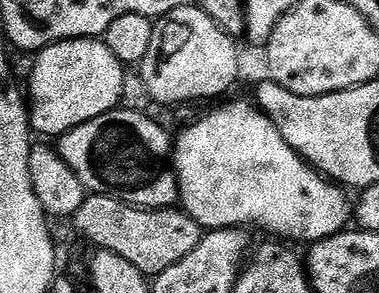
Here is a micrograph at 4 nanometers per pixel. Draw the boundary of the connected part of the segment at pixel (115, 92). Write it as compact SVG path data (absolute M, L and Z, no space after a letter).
M99 38L67 39L52 43L42 48L35 59L32 95L30 91L30 126L37 136L59 137L121 106L126 67Z

